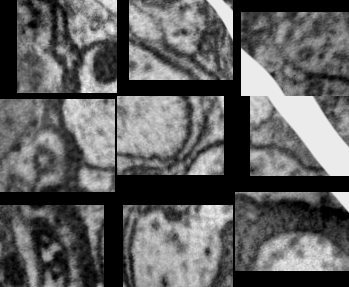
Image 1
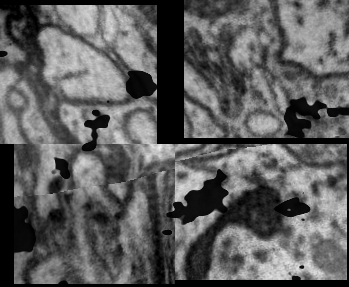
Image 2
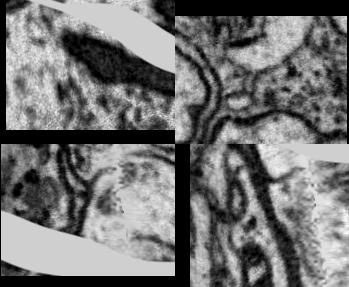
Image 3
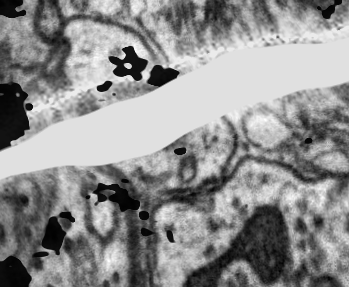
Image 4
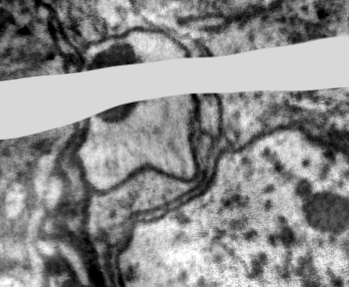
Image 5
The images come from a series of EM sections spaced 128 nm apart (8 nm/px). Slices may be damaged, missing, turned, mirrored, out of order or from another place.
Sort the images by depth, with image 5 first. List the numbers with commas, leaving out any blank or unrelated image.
5, 3, 1, 4, 2

